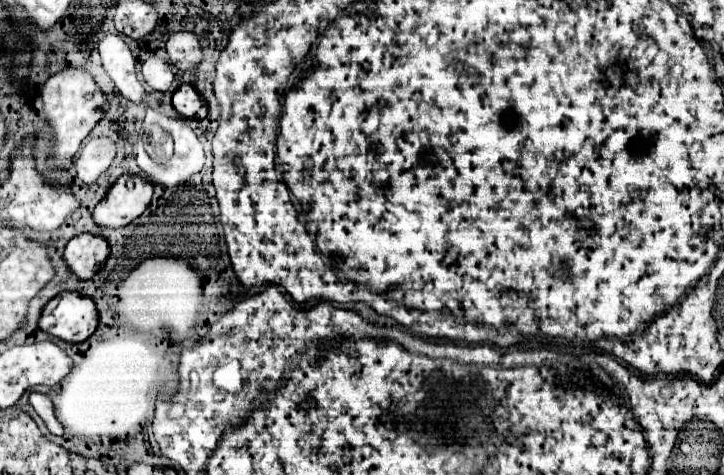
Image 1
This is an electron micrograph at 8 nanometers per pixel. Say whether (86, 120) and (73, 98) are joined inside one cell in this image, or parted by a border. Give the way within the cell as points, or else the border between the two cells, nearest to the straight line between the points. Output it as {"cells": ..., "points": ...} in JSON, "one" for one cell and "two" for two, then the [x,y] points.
{"cells":"one","points":[[80,109]]}

